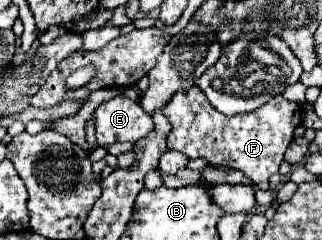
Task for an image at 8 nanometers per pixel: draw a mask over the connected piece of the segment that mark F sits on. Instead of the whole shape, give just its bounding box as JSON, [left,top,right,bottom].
[162,85,302,189]

